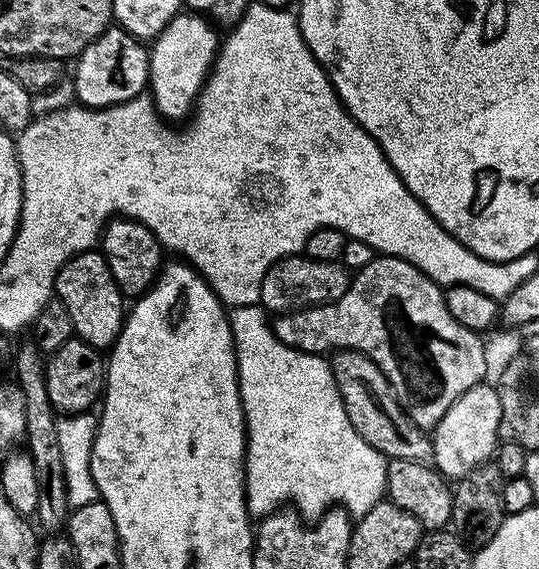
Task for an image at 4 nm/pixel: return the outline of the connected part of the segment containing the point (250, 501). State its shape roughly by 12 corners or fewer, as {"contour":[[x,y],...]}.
{"contour":[[232,309],[245,504],[312,522],[386,499],[330,361]]}

